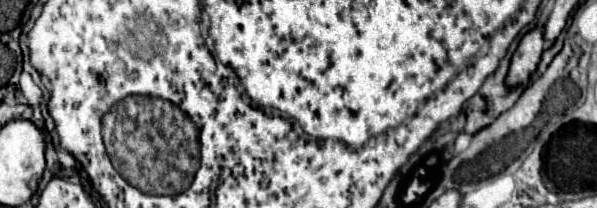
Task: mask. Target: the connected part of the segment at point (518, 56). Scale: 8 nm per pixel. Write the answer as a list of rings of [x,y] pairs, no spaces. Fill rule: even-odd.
[[[536,27],[532,31],[528,31],[520,43],[518,49],[512,57],[512,67],[508,73],[508,83],[512,83],[512,87],[516,83],[524,83],[530,81],[530,75],[536,71],[540,59],[542,59],[542,51],[544,51],[546,39],[544,39],[544,27]]]

